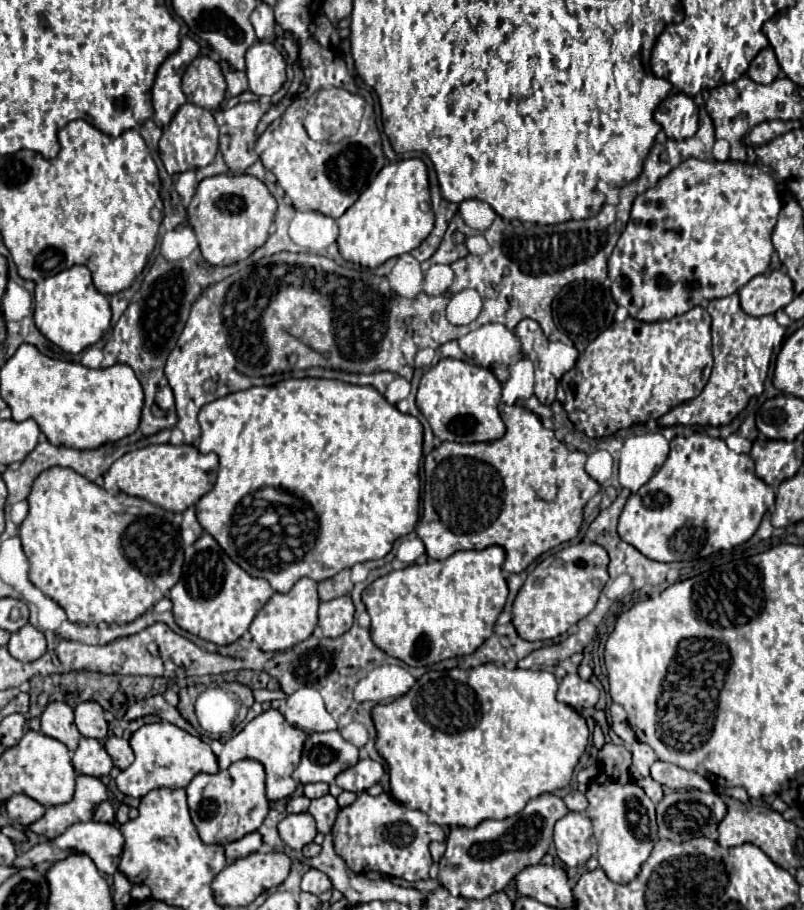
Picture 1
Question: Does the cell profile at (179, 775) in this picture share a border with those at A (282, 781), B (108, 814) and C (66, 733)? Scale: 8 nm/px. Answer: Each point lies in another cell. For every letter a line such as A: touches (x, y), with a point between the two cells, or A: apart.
A: touches (217, 762)
B: apart
C: apart

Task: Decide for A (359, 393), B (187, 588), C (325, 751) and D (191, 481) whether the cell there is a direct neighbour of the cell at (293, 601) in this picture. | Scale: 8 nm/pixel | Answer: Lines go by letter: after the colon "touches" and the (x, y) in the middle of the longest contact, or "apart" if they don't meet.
A: touches (296, 582)
B: touches (260, 609)
C: apart
D: apart

